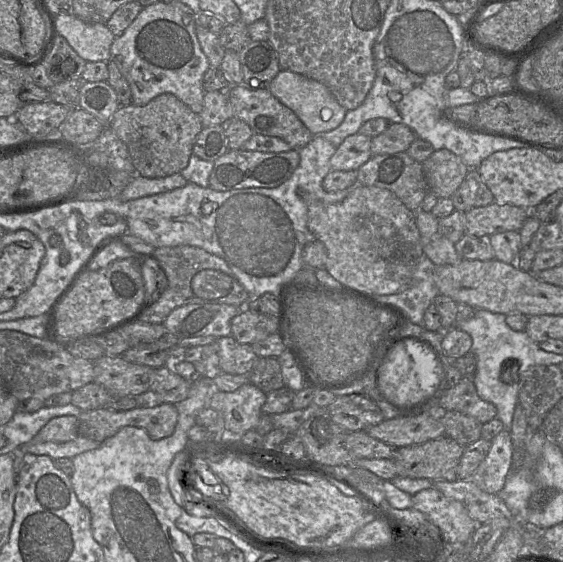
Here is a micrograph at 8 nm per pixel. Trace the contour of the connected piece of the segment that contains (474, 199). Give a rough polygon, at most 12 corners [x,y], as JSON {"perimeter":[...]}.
{"perimeter":[[469,170],[451,197],[455,210],[467,212],[493,203],[477,170]]}

